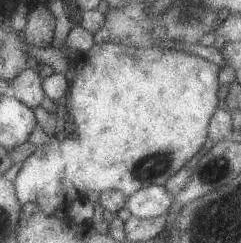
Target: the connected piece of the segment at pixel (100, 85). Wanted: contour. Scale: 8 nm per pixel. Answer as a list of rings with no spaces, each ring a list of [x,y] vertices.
[[[108,42],[108,44],[98,44],[98,54],[92,56],[83,56],[78,61],[78,70],[76,78],[70,82],[70,104],[68,116],[73,117],[74,132],[68,138],[60,136],[51,136],[52,142],[41,146],[40,150],[33,154],[24,164],[23,168],[16,178],[18,196],[23,205],[38,204],[44,206],[46,214],[59,214],[63,204],[68,204],[72,200],[87,198],[91,193],[98,192],[101,195],[110,190],[122,190],[129,197],[146,187],[154,185],[167,185],[176,174],[182,172],[190,160],[196,158],[207,142],[211,140],[212,118],[220,109],[220,98],[224,95],[222,92],[222,82],[220,82],[220,71],[223,69],[218,62],[210,62],[208,58],[188,54],[174,48],[156,47],[156,48],[132,48],[125,44],[117,42]]]

